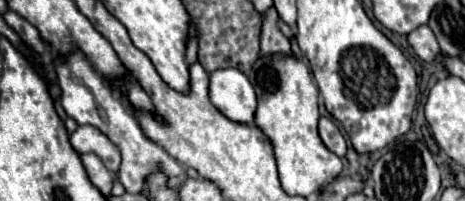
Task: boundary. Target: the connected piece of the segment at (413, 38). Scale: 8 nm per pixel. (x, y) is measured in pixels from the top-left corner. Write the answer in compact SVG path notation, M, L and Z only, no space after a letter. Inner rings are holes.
M418 26L408 34L408 44L414 48L414 54L422 62L432 62L440 54L438 42L434 38L434 32L428 26Z

